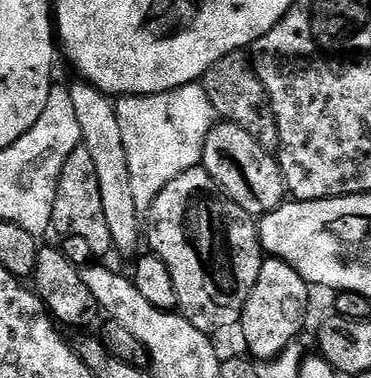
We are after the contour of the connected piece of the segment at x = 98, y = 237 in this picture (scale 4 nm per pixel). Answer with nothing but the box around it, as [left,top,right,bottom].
[51,145,113,257]

